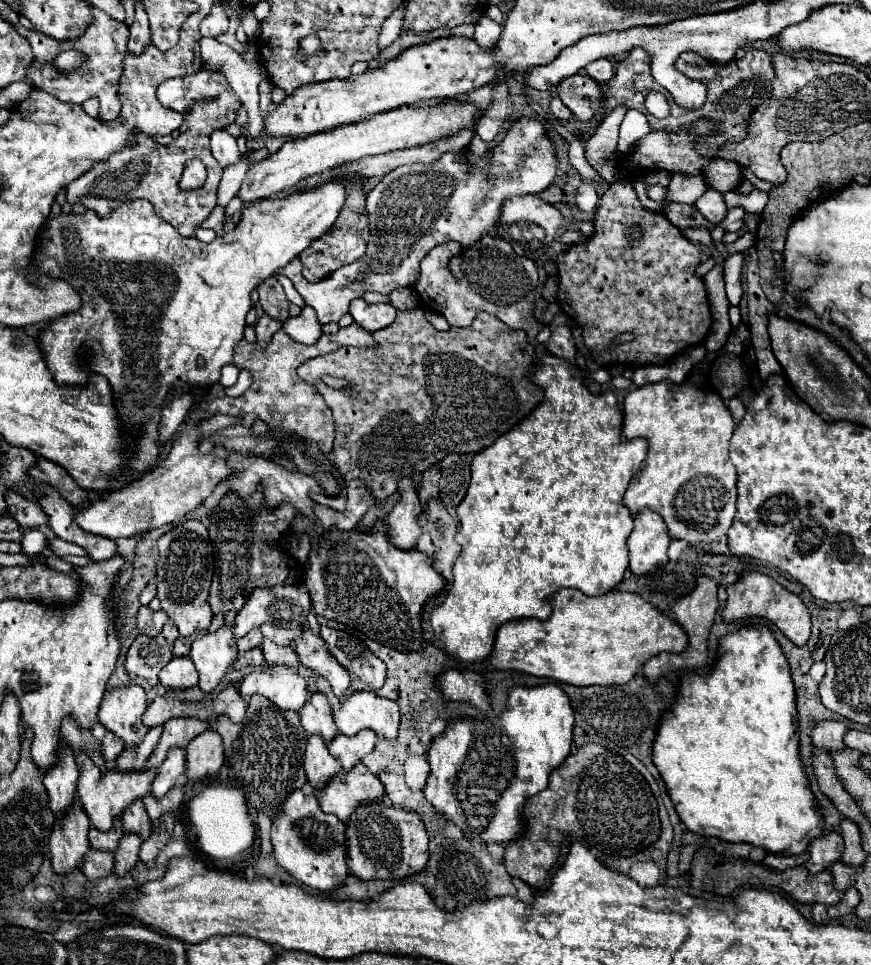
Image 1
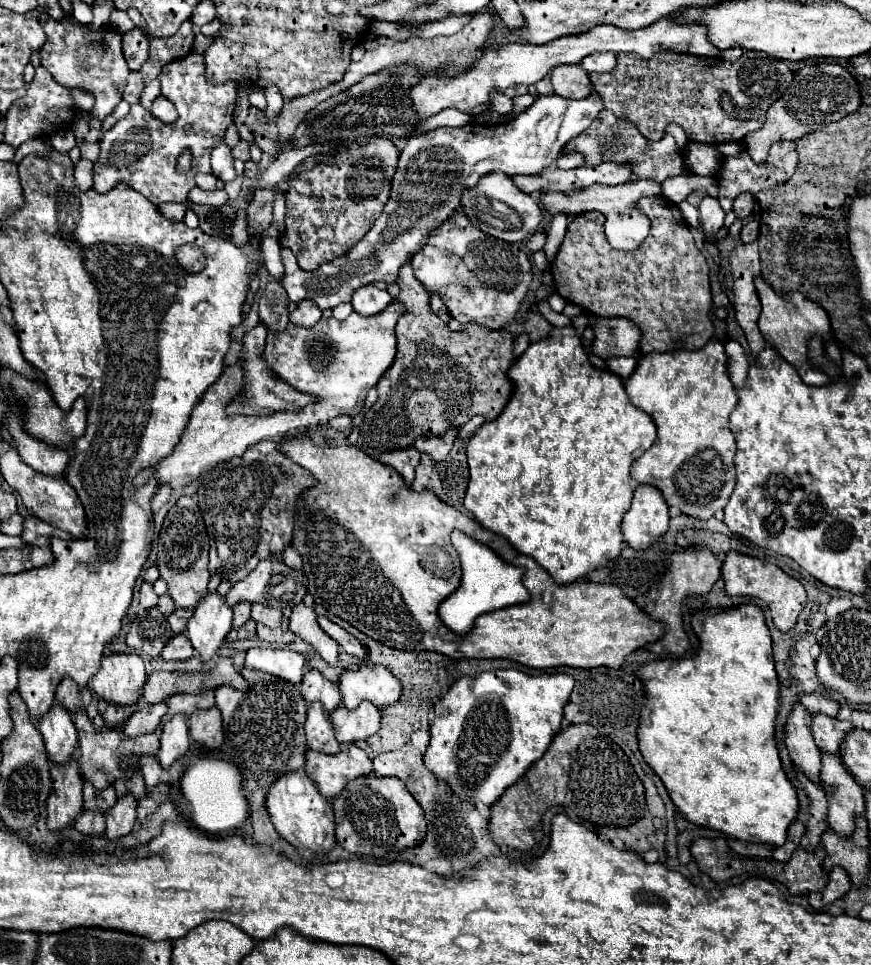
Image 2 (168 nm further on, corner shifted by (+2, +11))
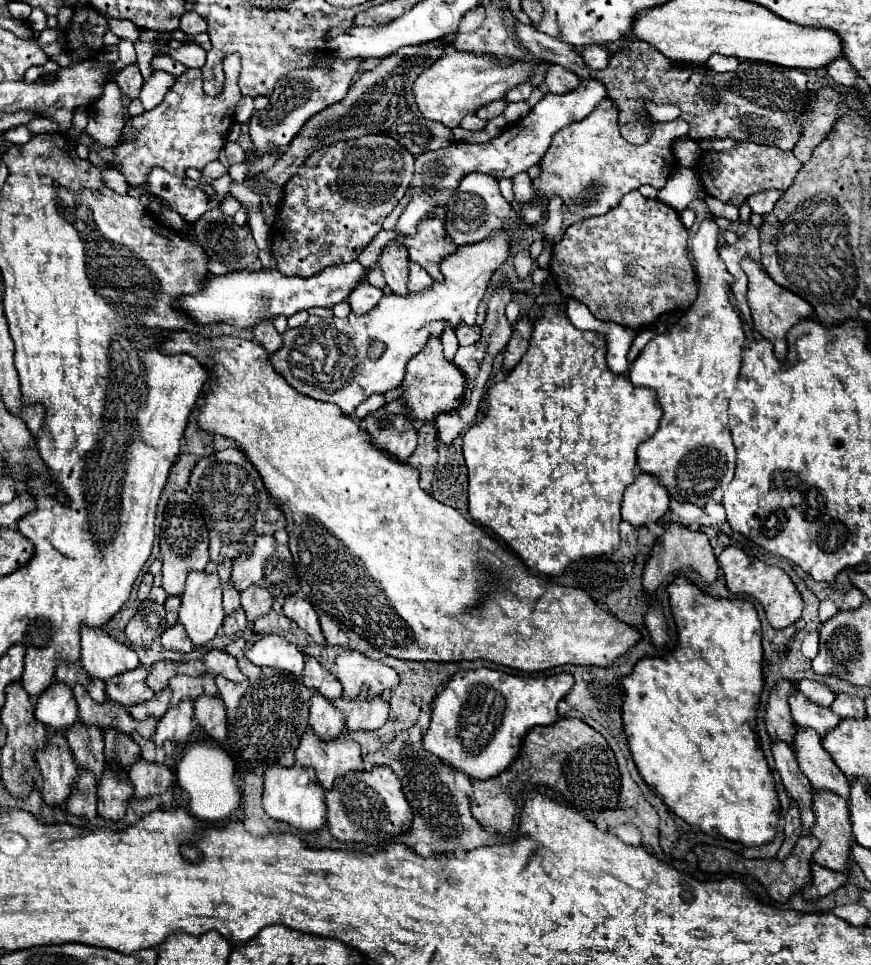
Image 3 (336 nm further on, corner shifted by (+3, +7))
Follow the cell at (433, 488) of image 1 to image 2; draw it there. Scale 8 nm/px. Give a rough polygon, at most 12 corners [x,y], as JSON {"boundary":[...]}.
{"boundary":[[447,429],[443,435],[427,435],[415,441],[421,453],[435,461],[447,457],[459,429]]}

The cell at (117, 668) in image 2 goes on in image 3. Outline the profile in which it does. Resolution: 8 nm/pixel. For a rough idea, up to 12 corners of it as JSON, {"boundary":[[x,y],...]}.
{"boundary":[[82,627],[82,667],[90,679],[134,671],[134,649],[102,629]]}

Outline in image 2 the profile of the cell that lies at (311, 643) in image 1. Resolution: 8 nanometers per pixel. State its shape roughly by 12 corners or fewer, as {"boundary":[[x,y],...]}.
{"boundary":[[293,607],[289,629],[327,663],[337,663],[339,645],[317,623],[313,607]]}

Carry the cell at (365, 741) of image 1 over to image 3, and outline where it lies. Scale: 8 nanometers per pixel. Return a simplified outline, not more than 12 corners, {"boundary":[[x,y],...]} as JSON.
{"boundary":[[382,697],[334,699],[348,731],[374,731],[388,719]]}

